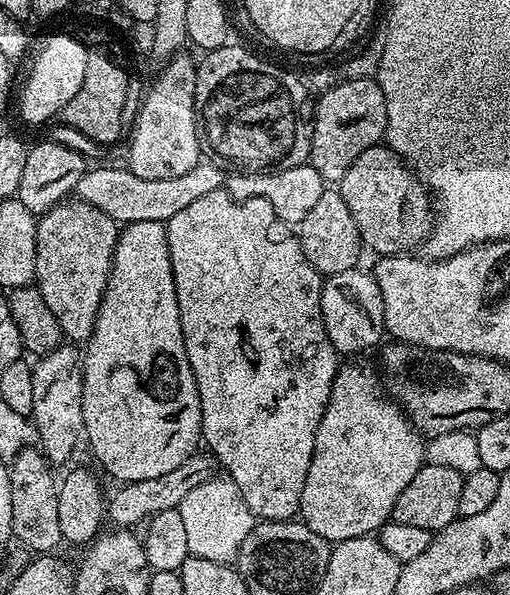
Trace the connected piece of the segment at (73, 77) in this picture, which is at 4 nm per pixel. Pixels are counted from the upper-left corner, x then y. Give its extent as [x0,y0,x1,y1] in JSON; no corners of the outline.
[19,36,88,124]

